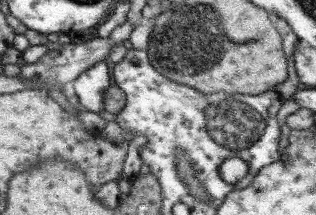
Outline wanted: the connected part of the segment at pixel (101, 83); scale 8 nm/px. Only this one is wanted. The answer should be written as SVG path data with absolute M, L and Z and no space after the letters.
M94 62L73 79L73 89L82 110L98 113L103 110L102 99L110 85L110 75L106 62Z

